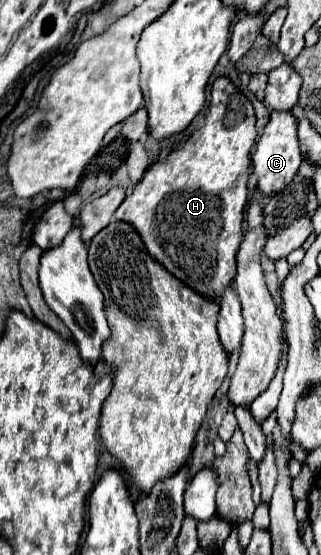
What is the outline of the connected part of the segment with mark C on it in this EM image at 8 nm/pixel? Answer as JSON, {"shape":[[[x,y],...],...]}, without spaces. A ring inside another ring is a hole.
{"shape":[[[273,111],[251,157],[251,167],[257,177],[257,187],[261,189],[263,195],[275,195],[283,191],[297,175],[301,163],[303,155],[299,151],[299,141],[297,141],[297,119],[289,111]]]}

